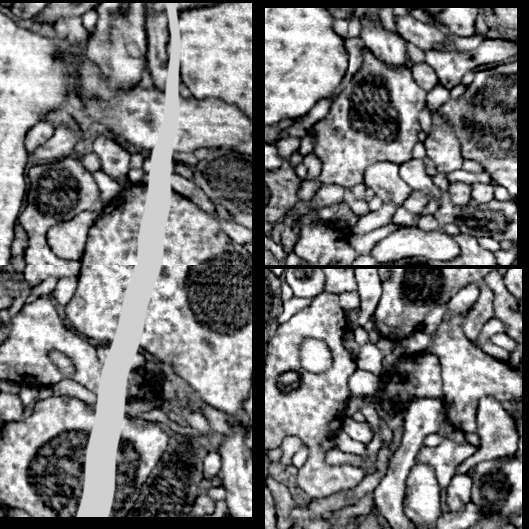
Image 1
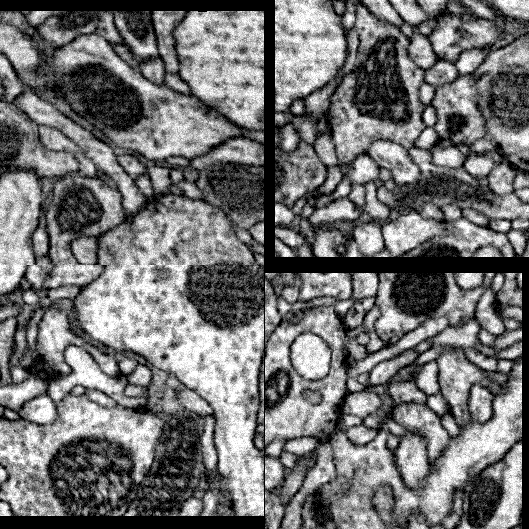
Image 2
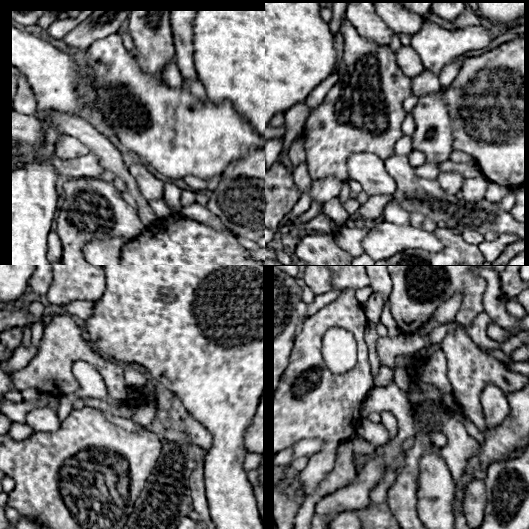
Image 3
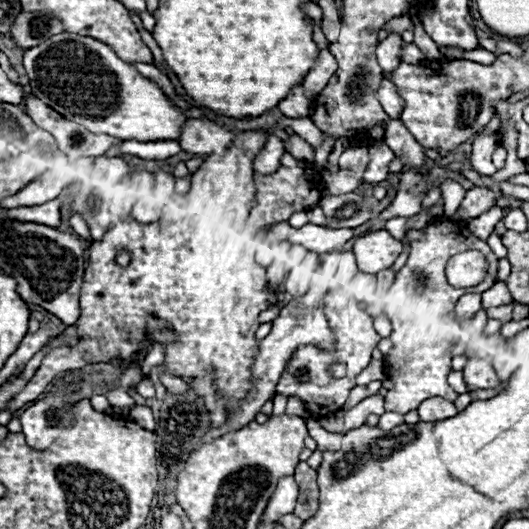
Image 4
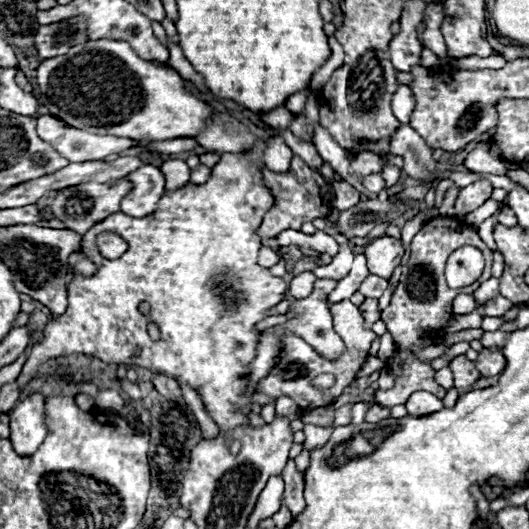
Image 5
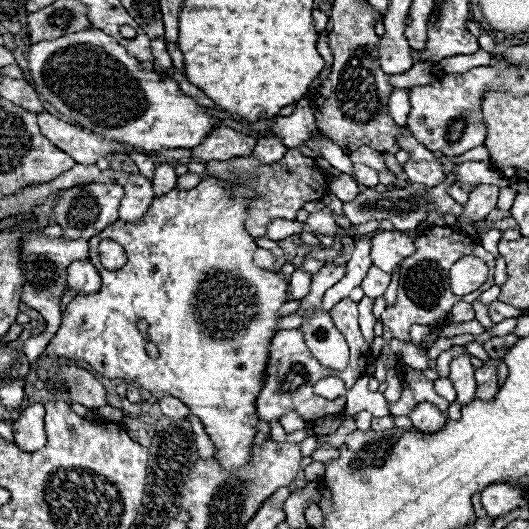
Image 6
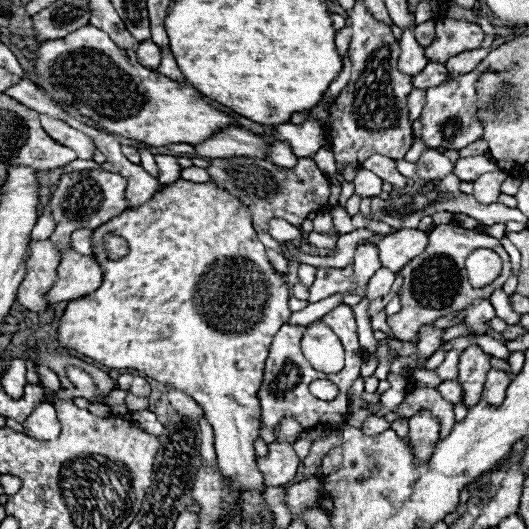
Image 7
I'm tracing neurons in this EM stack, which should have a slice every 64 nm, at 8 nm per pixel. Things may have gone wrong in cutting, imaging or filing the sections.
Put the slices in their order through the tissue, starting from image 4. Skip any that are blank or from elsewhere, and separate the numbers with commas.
4, 5, 6, 7, 2, 3, 1

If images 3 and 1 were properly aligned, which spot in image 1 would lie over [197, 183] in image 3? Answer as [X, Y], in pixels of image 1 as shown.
[181, 156]

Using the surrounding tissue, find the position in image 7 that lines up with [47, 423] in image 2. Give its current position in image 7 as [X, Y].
[53, 436]

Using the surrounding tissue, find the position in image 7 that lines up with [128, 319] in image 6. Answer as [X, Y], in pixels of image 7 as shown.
[133, 309]

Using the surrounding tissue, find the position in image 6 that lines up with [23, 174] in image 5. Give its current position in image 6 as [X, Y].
[32, 176]

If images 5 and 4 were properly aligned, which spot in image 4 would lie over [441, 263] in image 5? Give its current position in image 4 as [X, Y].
[445, 263]

